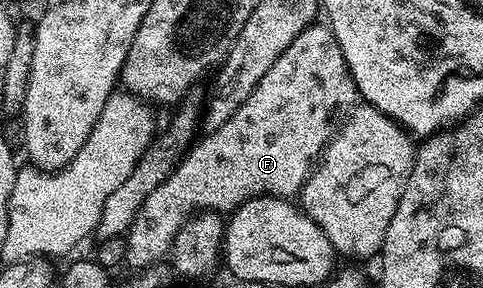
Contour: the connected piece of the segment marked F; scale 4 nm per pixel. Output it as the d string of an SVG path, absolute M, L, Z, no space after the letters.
M314 23L306 27L271 63L271 71L259 79L255 91L247 95L243 107L223 123L223 127L206 132L178 160L176 167L147 195L143 207L135 215L133 226L127 234L127 255L125 265L128 268L145 271L156 266L170 256L173 240L185 226L190 217L202 211L232 211L252 197L283 197L293 199L298 196L303 183L313 172L321 152L329 145L333 134L358 104L357 84L353 81L351 71L343 59L343 51L339 51L339 43L329 30L328 24Z

